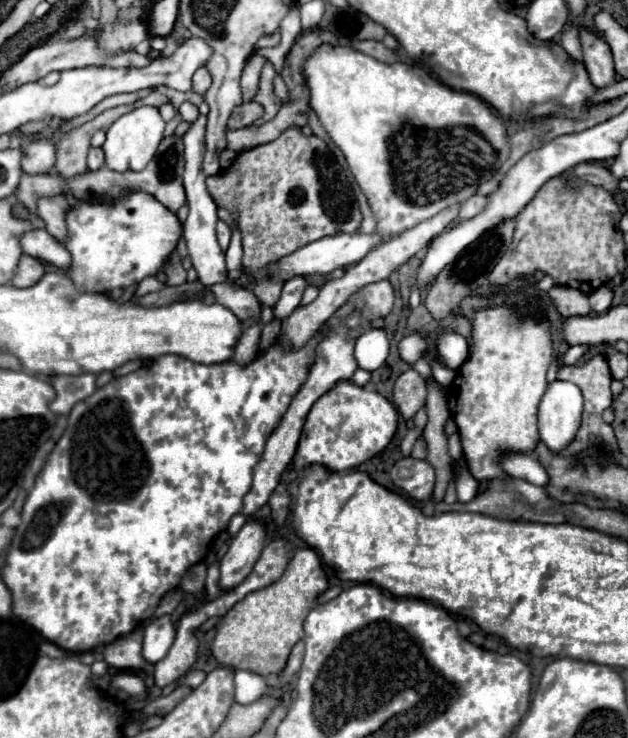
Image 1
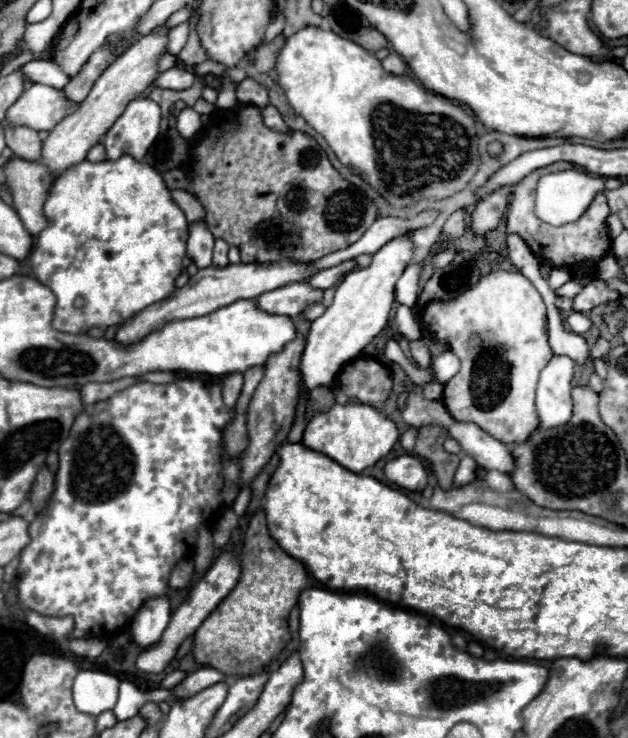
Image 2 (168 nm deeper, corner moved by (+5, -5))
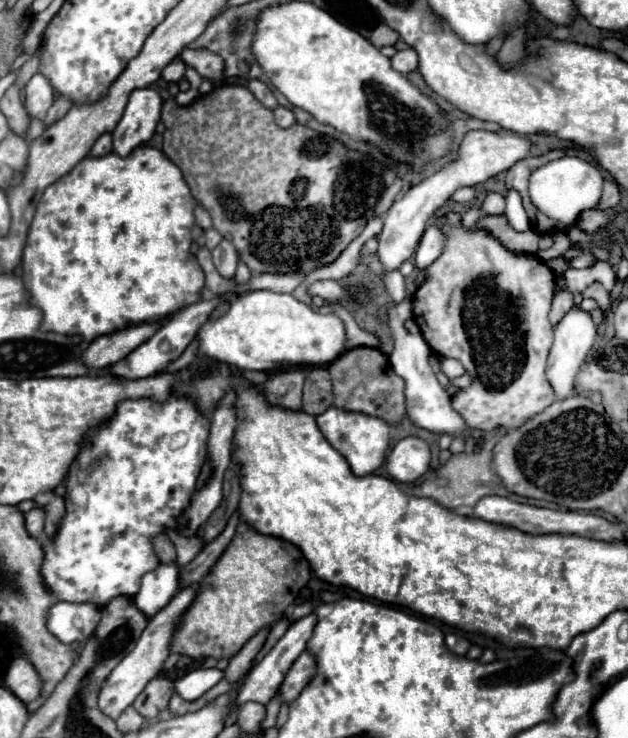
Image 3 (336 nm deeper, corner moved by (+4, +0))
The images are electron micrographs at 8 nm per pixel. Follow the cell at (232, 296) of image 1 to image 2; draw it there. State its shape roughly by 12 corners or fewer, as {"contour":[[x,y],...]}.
{"contour":[[288,284],[256,298],[268,314],[298,316],[322,290]]}

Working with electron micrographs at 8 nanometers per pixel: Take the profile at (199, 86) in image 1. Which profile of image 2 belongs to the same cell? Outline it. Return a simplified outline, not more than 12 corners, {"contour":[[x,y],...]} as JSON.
{"contour":[[170,68],[156,78],[160,88],[188,90],[196,76],[182,68]]}

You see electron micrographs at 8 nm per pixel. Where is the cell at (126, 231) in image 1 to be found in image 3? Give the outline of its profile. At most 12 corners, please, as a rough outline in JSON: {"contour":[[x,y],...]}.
{"contour":[[159,149],[45,189],[21,279],[85,341],[201,301]]}

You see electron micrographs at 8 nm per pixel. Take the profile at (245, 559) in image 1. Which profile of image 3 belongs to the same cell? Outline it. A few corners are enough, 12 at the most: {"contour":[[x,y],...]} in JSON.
{"contour":[[195,587],[149,619],[135,649],[101,687],[99,709],[117,719],[159,675]]}

